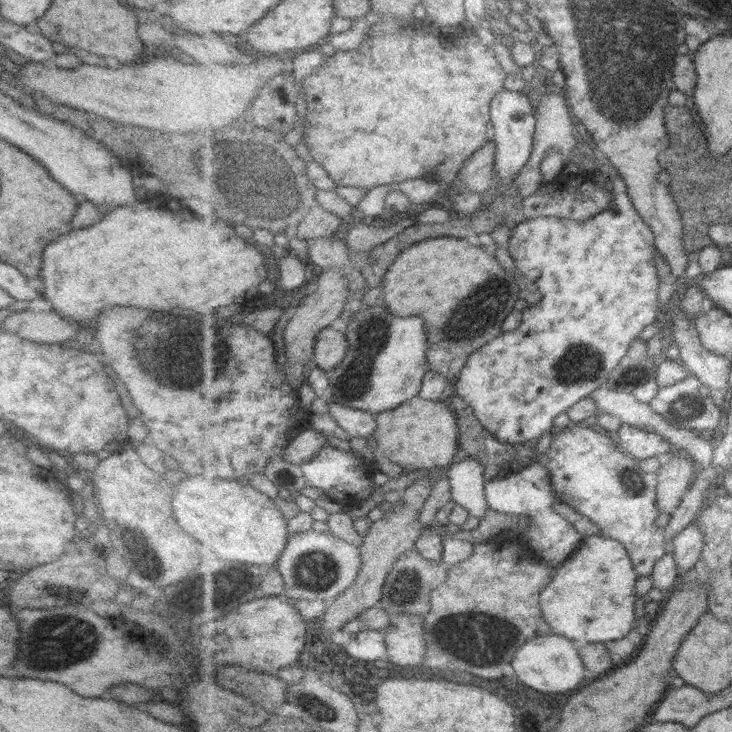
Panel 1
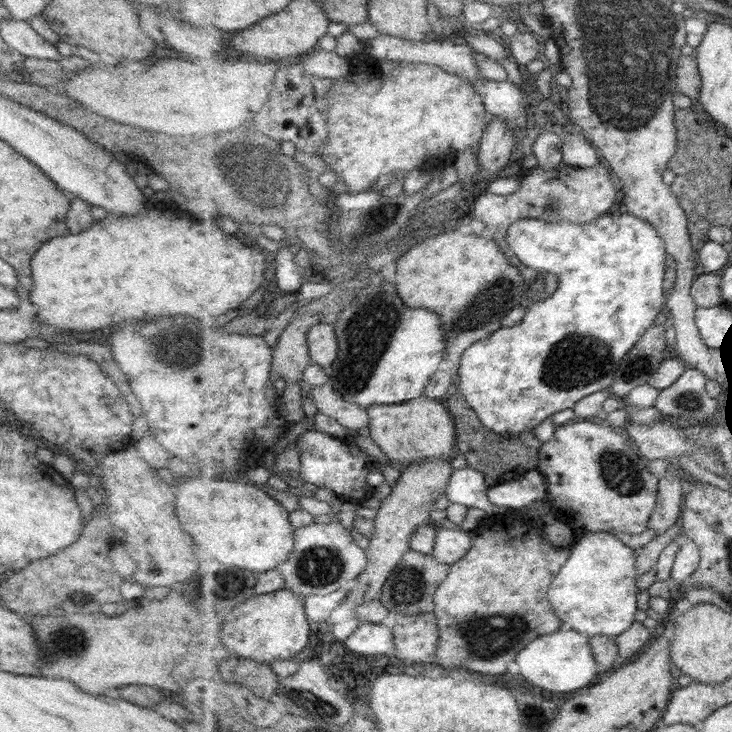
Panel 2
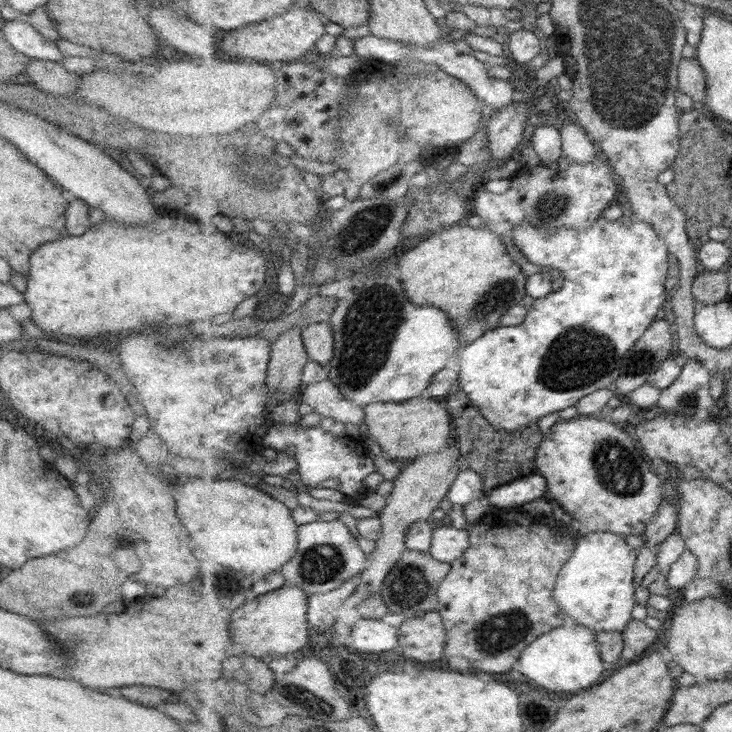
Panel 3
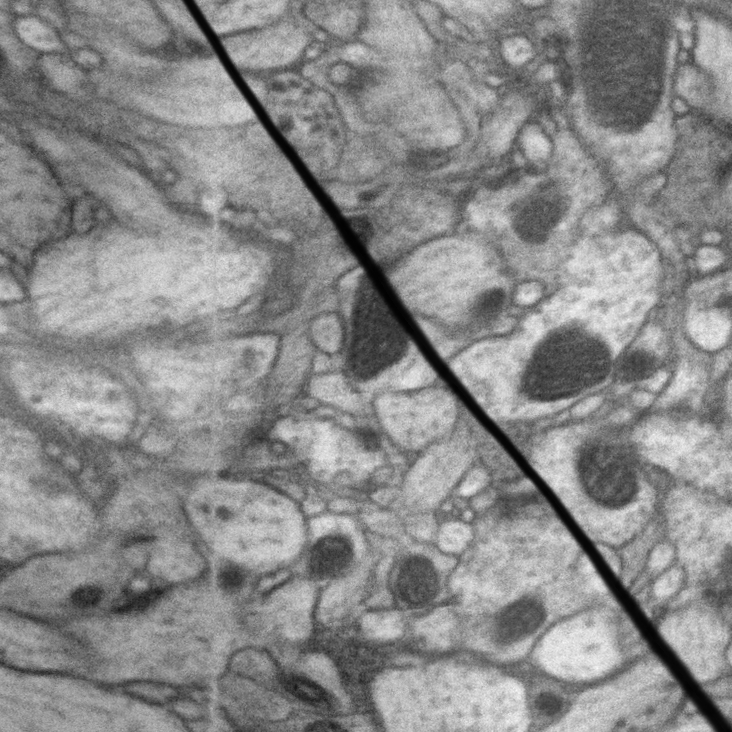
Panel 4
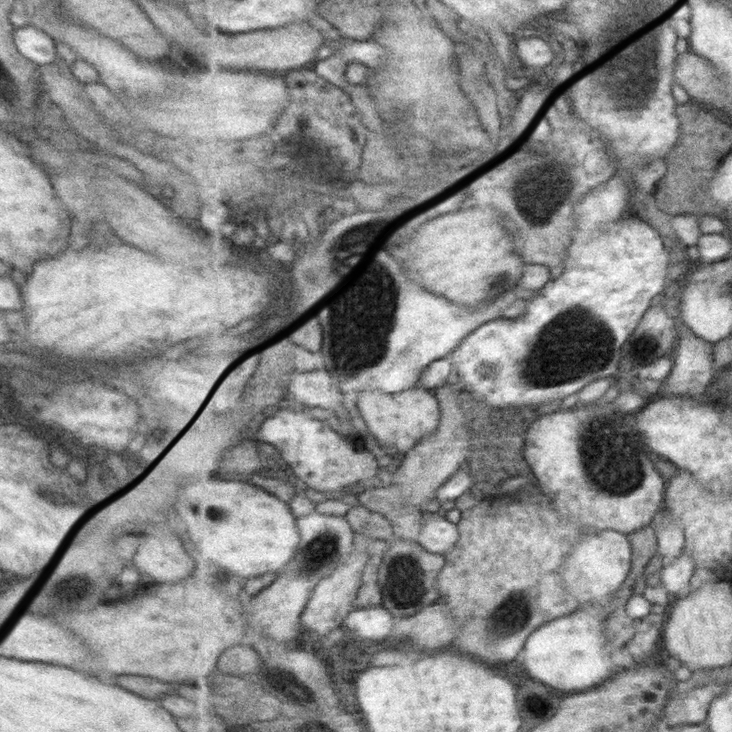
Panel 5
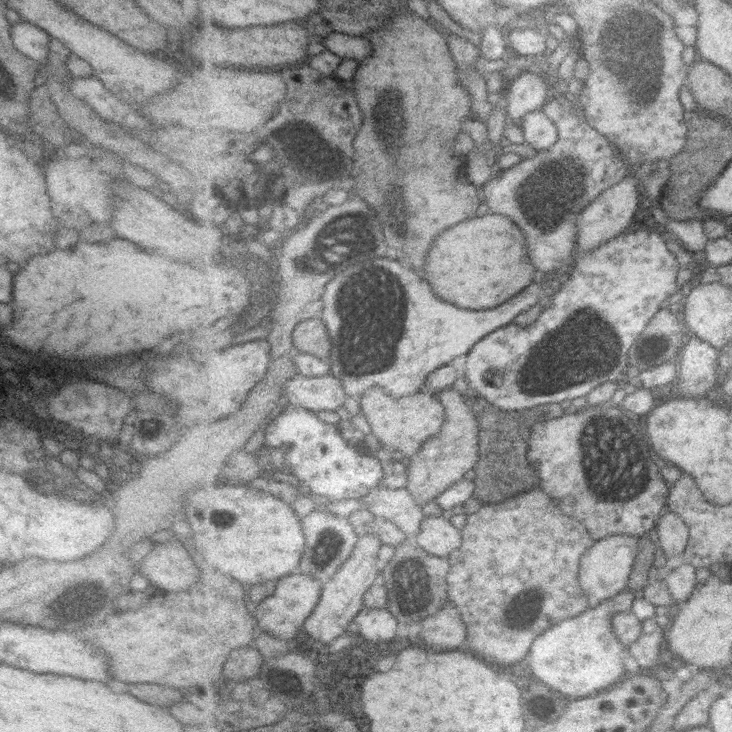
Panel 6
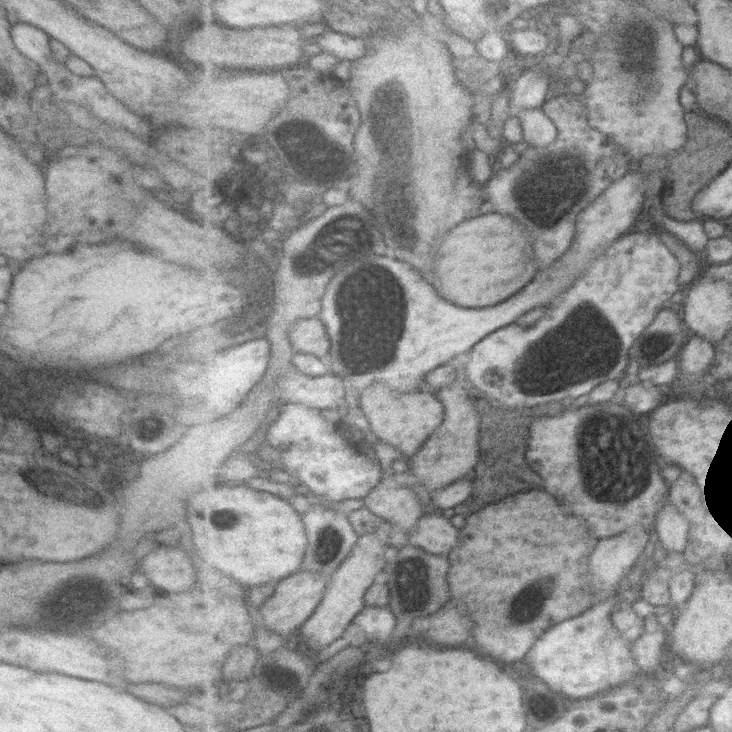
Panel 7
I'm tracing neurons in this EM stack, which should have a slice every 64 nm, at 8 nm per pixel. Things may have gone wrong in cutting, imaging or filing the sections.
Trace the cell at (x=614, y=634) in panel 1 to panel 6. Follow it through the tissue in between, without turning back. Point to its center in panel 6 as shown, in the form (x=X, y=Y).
(x=604, y=573)

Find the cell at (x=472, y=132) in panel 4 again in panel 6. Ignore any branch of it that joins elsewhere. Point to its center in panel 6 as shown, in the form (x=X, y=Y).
(x=465, y=54)

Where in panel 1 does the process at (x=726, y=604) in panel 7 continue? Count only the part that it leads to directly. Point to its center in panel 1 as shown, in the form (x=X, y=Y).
(x=713, y=656)

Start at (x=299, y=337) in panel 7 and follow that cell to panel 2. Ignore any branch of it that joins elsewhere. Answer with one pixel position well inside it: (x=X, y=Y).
(x=323, y=341)

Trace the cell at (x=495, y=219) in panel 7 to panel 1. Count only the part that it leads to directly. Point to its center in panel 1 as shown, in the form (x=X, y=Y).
(x=461, y=290)

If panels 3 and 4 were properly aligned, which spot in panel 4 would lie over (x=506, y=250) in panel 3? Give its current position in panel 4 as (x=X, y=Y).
(x=492, y=260)

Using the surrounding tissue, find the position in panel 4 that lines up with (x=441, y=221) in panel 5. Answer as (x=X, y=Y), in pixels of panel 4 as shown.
(x=436, y=243)

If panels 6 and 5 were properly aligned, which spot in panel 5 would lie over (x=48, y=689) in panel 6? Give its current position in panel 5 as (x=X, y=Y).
(x=37, y=677)

